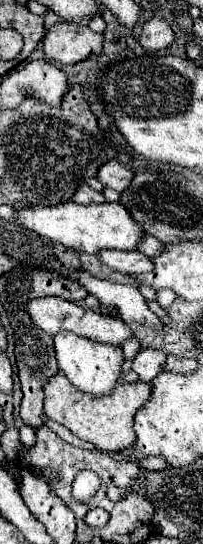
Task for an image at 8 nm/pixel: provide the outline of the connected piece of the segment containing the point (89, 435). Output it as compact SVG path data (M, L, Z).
M61 372L49 378L43 390L45 390L45 414L51 420L67 426L77 438L91 442L93 446L103 448L103 450L123 450L135 442L133 416L143 406L143 402L147 402L151 394L149 384L123 382L123 384L117 384L105 396L89 396L89 394L81 394L79 390L75 390L65 378L65 374Z

